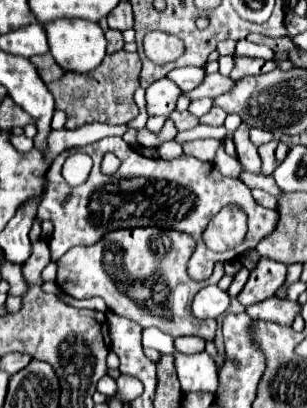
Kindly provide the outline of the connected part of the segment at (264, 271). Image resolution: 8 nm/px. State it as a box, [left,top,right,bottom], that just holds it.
[238,259,286,307]

